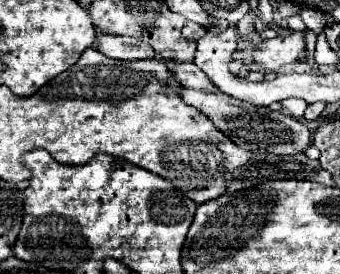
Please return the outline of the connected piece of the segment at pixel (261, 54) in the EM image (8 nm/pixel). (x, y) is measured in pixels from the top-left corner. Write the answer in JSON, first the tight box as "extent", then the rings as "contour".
{"extent":[253,29,305,71],"contour":[[[283,29],[273,39],[265,39],[263,43],[259,43],[253,61],[259,63],[265,71],[275,71],[285,63],[297,61],[305,49],[305,31]]]}

